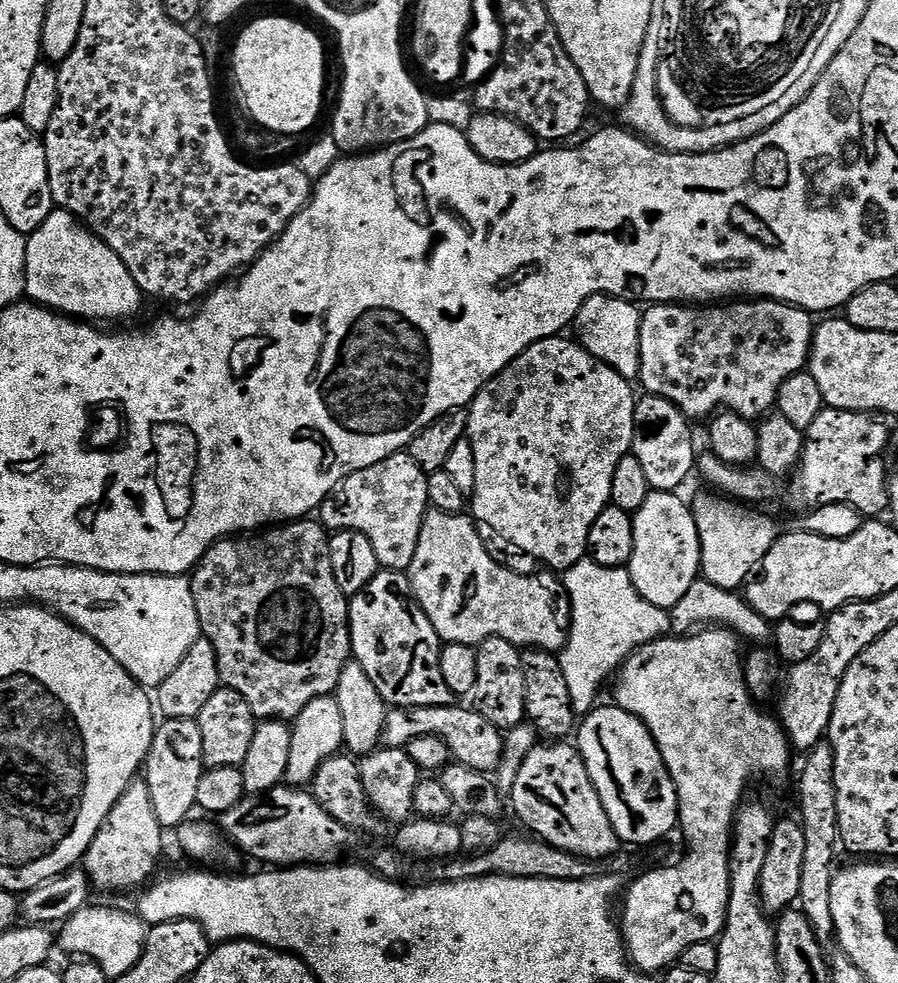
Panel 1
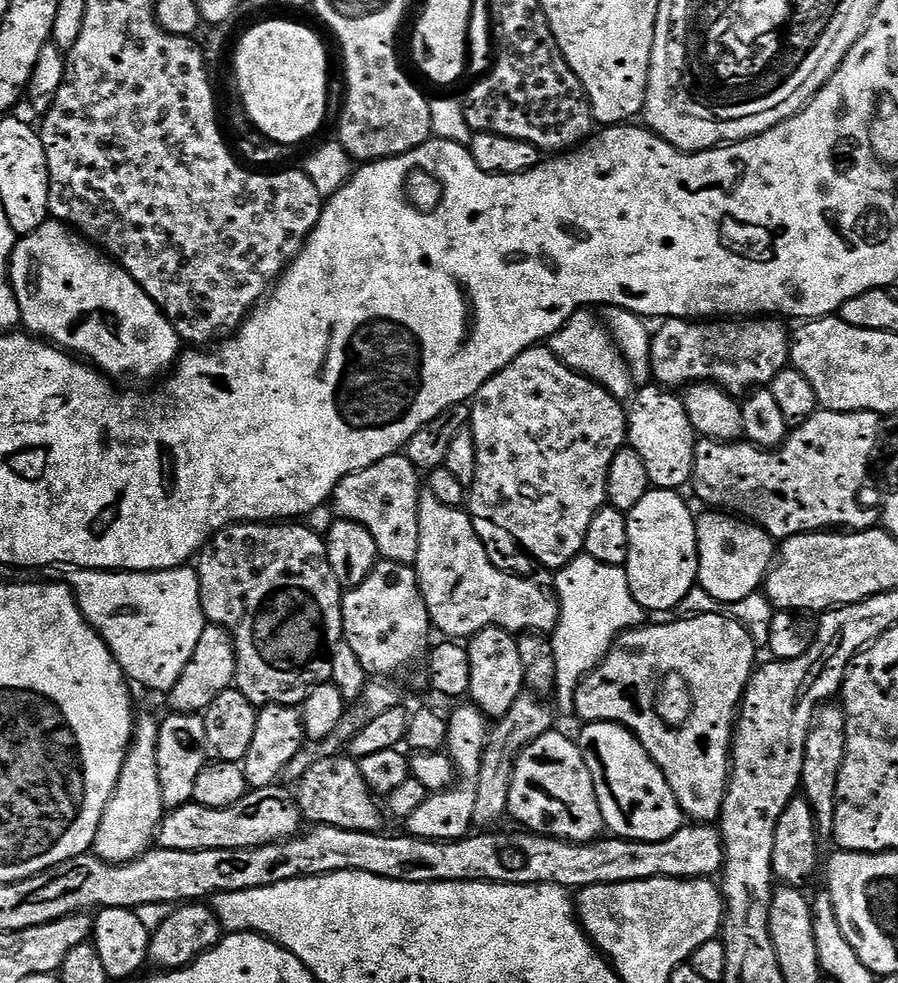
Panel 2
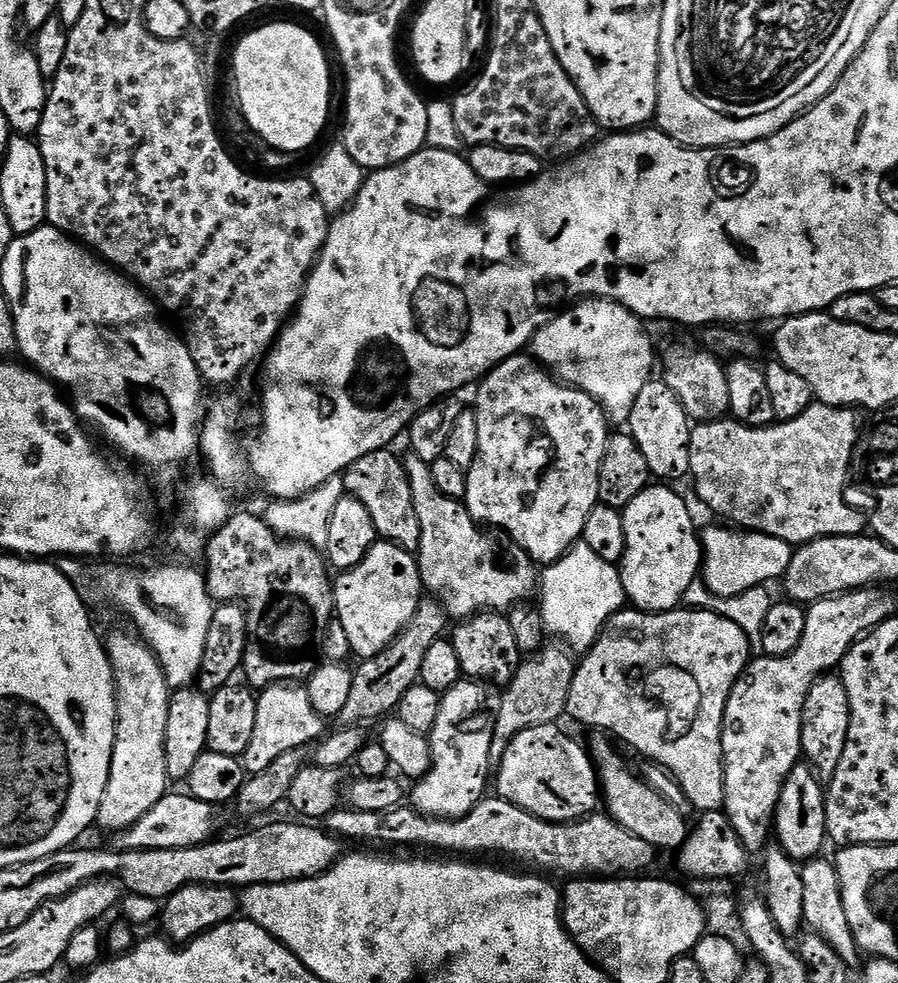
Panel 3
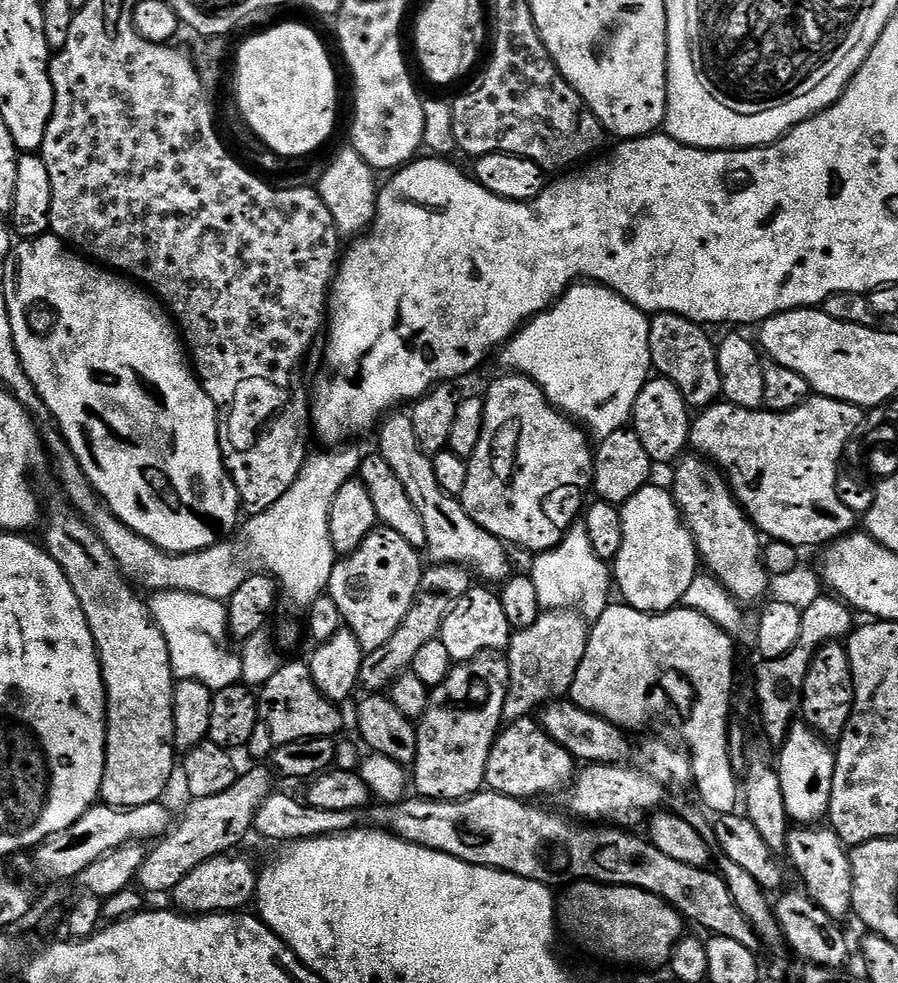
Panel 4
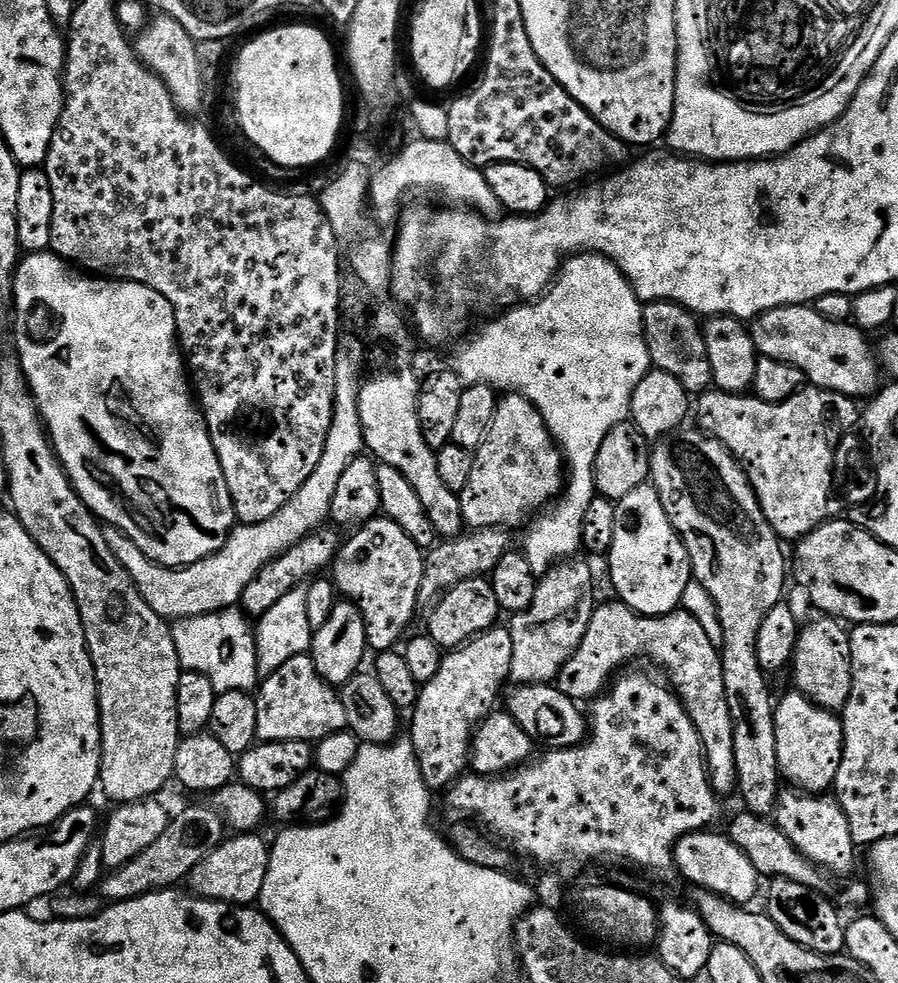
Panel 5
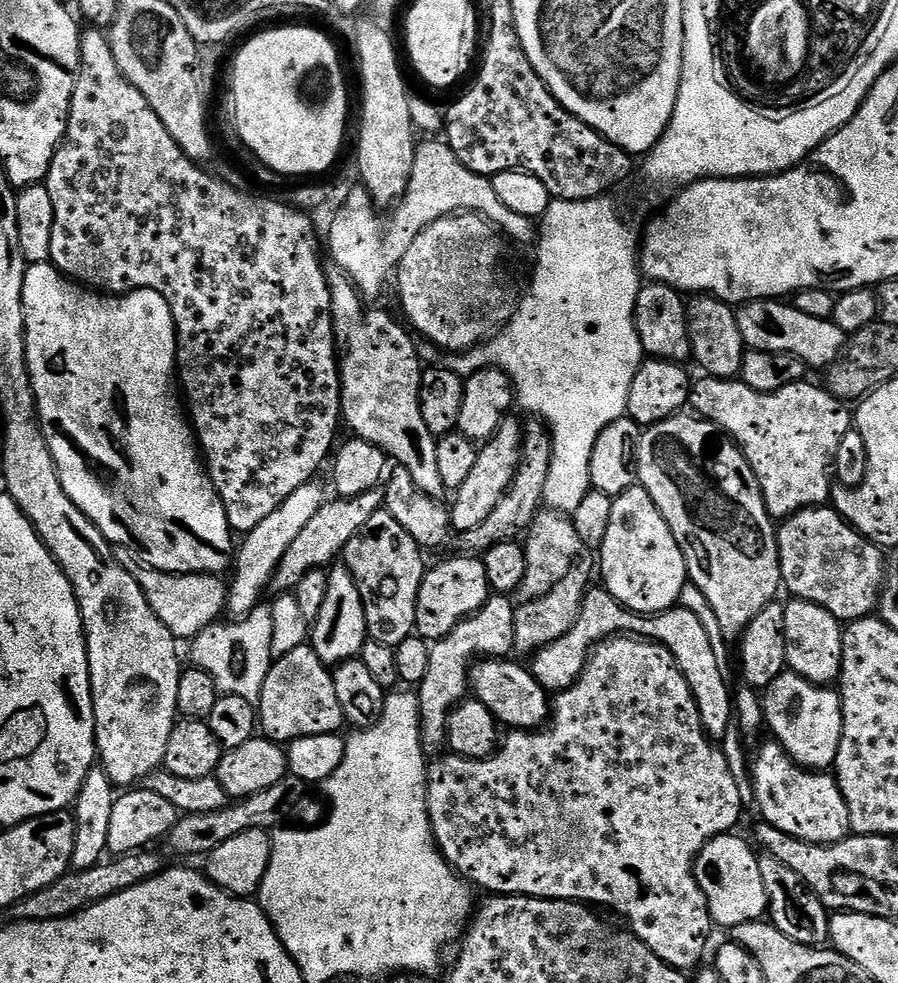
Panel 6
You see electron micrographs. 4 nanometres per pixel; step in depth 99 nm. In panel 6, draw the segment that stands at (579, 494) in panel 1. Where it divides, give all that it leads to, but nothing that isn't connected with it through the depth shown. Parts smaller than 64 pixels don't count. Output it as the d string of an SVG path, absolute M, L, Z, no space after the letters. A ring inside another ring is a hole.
M505 418L491 440L478 451L478 462L474 462L474 470L460 488L455 489L456 501L451 501L452 526L457 533L474 530L481 522L486 522L490 512L498 506L500 497L512 485L512 477L520 467L520 458L524 446L524 429L521 421Z

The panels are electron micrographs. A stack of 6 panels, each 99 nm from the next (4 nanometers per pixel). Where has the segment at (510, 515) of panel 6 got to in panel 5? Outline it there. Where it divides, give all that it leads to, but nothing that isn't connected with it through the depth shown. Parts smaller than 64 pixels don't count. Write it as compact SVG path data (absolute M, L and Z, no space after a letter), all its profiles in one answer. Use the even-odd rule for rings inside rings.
M478 528L441 539L427 549L422 566L422 586L418 590L419 607L431 609L451 588L462 582L491 577L494 566L498 566L498 562L502 562L504 555L513 547L512 536L507 528Z

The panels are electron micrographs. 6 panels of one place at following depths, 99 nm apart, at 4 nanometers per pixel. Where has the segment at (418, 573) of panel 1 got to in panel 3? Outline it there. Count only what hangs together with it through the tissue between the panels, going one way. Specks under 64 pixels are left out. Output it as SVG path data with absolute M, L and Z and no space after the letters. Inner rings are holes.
M408 458L404 460L404 469L414 494L414 508L420 523L420 582L444 605L449 617L476 618L481 614L504 614L527 601L524 599L531 592L533 595L537 591L537 565L531 559L520 558L524 560L514 561L512 568L503 568L496 561L491 542L479 532L481 529L467 507L459 500L446 498L442 490L438 490L429 464Z

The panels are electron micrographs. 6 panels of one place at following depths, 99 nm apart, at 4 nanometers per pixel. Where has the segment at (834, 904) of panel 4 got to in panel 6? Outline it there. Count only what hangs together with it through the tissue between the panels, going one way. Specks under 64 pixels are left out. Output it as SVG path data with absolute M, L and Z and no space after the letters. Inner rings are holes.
M767 742L756 752L752 760L752 784L756 787L756 804L760 807L763 823L778 826L778 830L786 830L786 834L794 834L794 838L802 838L815 844L837 844L852 832L850 826L850 810L846 806L846 798L842 798L842 790L838 786L835 775L827 771L814 772L801 768L786 754L781 744Z

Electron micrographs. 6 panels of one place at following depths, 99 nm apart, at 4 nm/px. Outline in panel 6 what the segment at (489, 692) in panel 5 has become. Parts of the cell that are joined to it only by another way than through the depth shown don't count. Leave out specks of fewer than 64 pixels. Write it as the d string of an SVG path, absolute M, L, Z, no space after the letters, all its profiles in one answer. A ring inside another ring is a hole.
M507 595L489 596L473 616L467 616L450 634L435 641L430 650L430 667L426 669L426 678L418 685L420 698L420 740L424 743L425 753L436 754L448 743L448 719L470 692L470 673L473 664L481 658L513 655L516 639L514 638L514 614L516 604Z

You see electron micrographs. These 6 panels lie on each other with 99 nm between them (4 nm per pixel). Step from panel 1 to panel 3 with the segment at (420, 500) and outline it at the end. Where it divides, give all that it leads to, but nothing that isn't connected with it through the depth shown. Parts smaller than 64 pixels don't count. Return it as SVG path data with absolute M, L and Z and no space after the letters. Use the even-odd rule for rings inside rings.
M381 450L371 452L368 456L363 456L358 462L354 462L348 471L342 476L344 487L358 502L366 508L370 518L374 518L377 537L383 538L389 544L397 544L399 548L415 553L420 546L420 523L418 514L414 508L414 494L410 490L408 475L404 469L404 460L396 457L392 450Z

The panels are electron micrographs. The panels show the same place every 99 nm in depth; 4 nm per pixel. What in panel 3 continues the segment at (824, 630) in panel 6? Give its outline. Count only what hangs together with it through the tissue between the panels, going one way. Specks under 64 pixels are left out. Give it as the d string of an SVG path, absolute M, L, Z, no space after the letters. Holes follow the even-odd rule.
M825 674L819 676L810 686L810 694L806 694L806 706L802 706L802 746L803 759L817 778L827 782L834 778L834 770L838 770L838 762L842 762L842 753L846 751L846 734L850 734L850 694L846 694L846 686L839 675Z

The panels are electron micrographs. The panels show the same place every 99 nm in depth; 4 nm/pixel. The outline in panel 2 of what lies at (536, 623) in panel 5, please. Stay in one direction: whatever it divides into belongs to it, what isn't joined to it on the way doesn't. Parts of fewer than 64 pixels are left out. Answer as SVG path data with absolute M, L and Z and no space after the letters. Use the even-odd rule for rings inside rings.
M525 694L506 710L506 714L499 717L491 725L488 734L488 743L482 754L482 770L478 770L478 799L474 802L474 825L496 826L500 819L505 819L510 798L510 782L514 776L516 759L542 734L553 731L553 709L543 704L541 697L536 694ZM552 711L552 712L551 712Z

